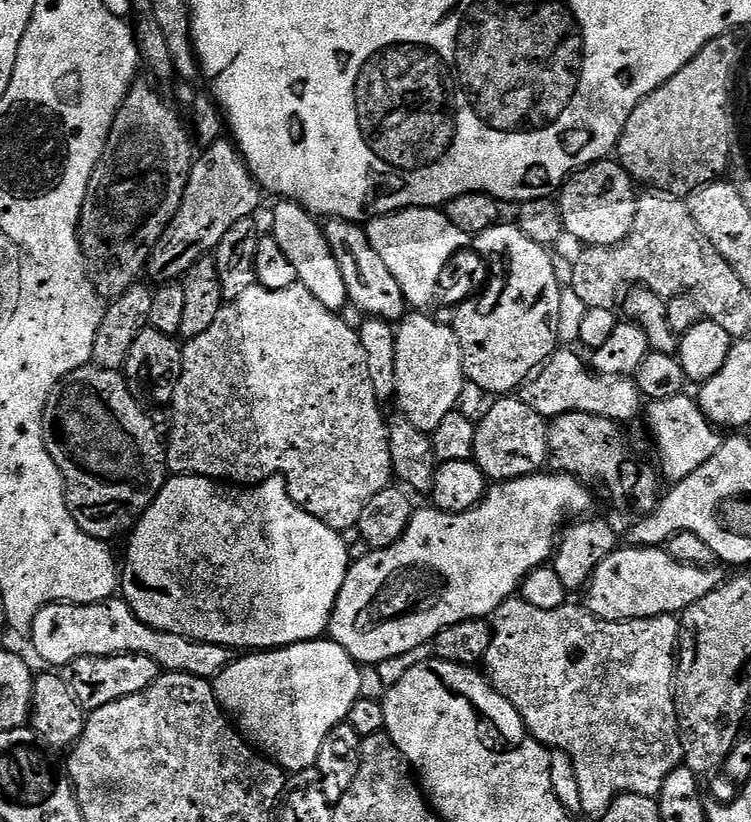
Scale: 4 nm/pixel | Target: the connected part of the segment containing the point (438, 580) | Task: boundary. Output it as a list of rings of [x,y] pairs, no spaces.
[[[537,474],[534,476],[523,476],[517,480],[505,480],[496,482],[487,489],[486,495],[480,503],[476,504],[470,510],[465,512],[442,512],[435,506],[427,506],[421,510],[413,511],[410,522],[398,538],[389,548],[377,548],[369,551],[369,556],[364,556],[360,561],[353,563],[346,574],[346,582],[342,582],[342,590],[336,599],[336,605],[332,611],[332,621],[328,624],[328,632],[331,639],[335,640],[338,646],[342,646],[352,659],[361,666],[377,666],[383,660],[394,658],[398,655],[404,655],[408,651],[414,650],[423,644],[432,642],[436,639],[444,628],[450,628],[455,624],[462,623],[464,620],[483,620],[491,617],[500,607],[513,599],[520,591],[520,585],[524,583],[525,578],[535,571],[536,568],[543,568],[553,559],[557,550],[557,543],[561,538],[562,529],[565,527],[567,516],[570,518],[580,518],[592,511],[592,496],[589,485],[582,480],[577,480],[575,476],[565,476],[563,474]]]

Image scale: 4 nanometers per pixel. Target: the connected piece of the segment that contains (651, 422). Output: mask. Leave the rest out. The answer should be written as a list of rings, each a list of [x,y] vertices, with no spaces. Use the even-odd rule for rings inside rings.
[[[688,394],[653,400],[647,405],[646,416],[647,412],[648,428],[656,439],[656,452],[660,455],[658,468],[665,481],[685,480],[690,474],[694,474],[694,470],[698,470],[698,466],[710,462],[710,458],[718,454],[722,443],[721,429],[704,417],[699,403],[693,397],[691,400]]]

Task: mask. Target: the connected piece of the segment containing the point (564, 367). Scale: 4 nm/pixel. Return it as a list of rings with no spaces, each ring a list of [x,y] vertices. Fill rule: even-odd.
[[[557,350],[539,372],[524,385],[522,399],[526,406],[545,418],[581,412],[594,414],[607,420],[625,422],[642,412],[642,397],[636,388],[636,381],[612,374],[597,374],[587,363],[580,361],[576,352]],[[641,404],[641,408],[640,408]]]

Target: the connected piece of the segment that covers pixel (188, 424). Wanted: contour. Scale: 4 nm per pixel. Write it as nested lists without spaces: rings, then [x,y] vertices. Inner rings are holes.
[[[297,282],[286,290],[270,292],[265,288],[253,286],[242,294],[229,299],[220,309],[218,318],[202,334],[183,345],[184,365],[182,378],[178,382],[178,390],[174,394],[170,411],[172,411],[172,437],[166,440],[168,450],[168,471],[182,476],[207,476],[217,482],[235,482],[240,486],[251,486],[268,480],[272,476],[282,476],[288,488],[290,498],[306,514],[314,514],[318,522],[330,526],[341,534],[355,529],[362,518],[362,510],[366,510],[366,502],[374,498],[382,489],[389,487],[393,479],[390,448],[388,446],[389,425],[386,417],[380,413],[382,404],[376,400],[374,387],[371,386],[366,352],[362,348],[358,331],[351,328],[337,313],[329,311],[326,306],[311,296],[306,286]]]

